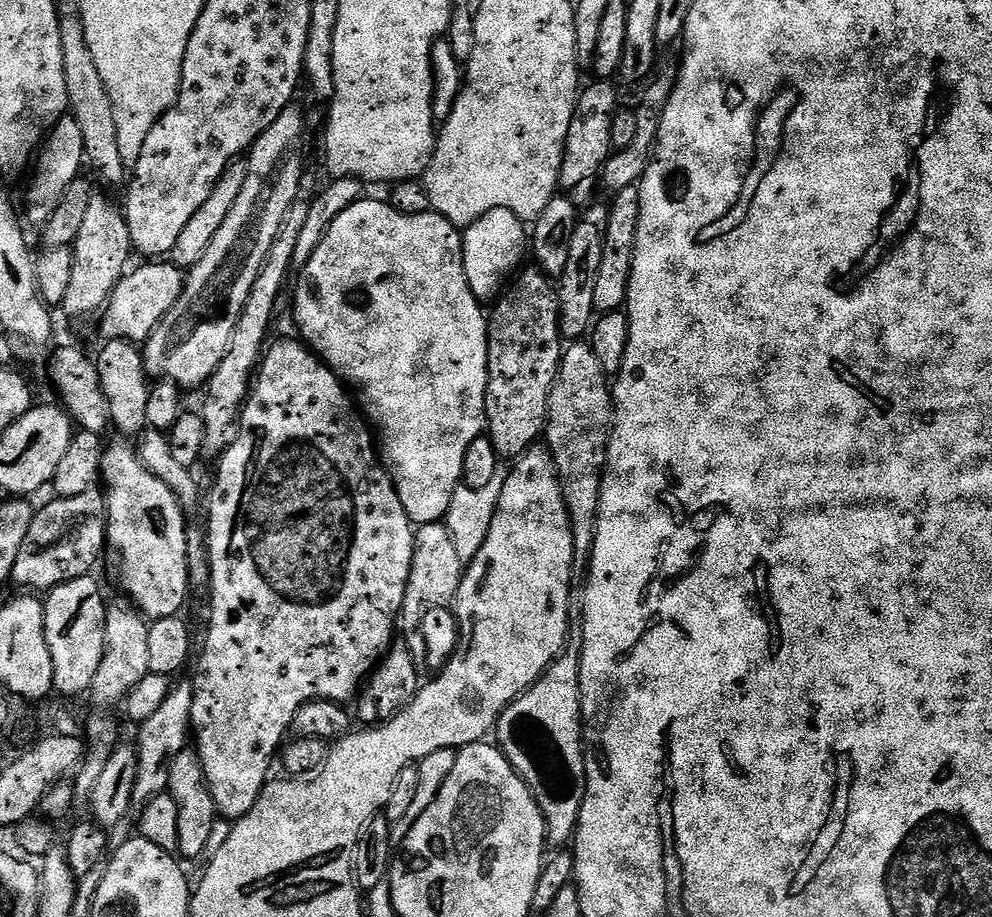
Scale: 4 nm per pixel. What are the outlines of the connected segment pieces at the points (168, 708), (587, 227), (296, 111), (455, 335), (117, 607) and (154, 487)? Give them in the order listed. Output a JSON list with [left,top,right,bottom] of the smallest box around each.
[[133,678,194,806],[558,204,608,342],[144,107,308,389],[292,198,530,525],[90,603,150,705],[100,443,190,621]]

